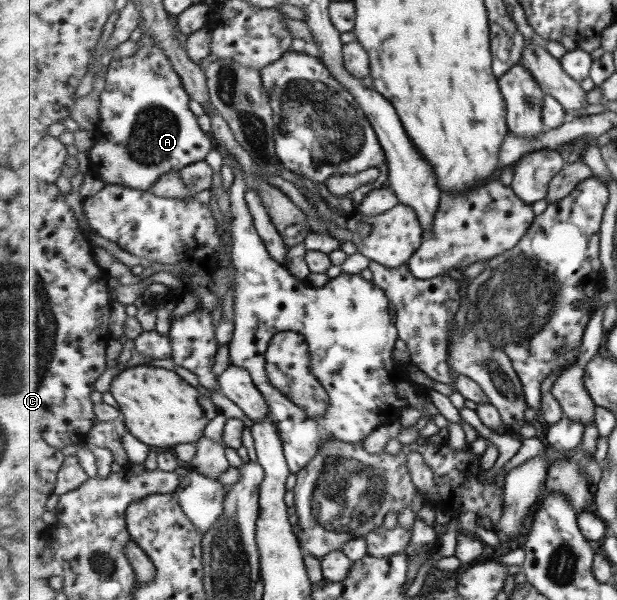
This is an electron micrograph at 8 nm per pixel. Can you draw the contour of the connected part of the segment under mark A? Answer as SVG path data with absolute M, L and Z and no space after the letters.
M141 22L140 29L140 49L130 57L115 59L108 64L106 87L100 94L101 118L97 124L99 134L96 136L98 142L88 155L90 172L105 184L121 184L132 189L149 191L164 174L180 172L187 166L206 161L217 146L213 135L201 130L197 116L189 110L190 94L166 50L155 42L145 22Z

